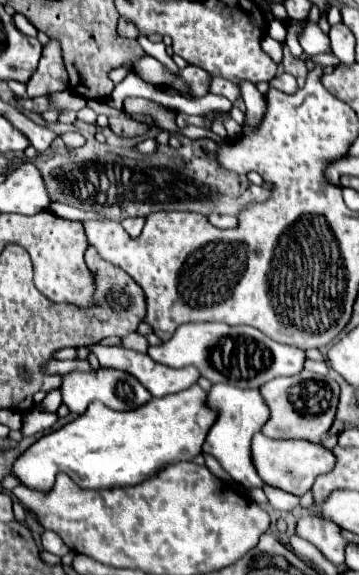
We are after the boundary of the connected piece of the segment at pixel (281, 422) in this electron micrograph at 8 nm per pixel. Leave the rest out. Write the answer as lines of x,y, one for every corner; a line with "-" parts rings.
301,371
285,379
273,379
265,383
261,387
261,395
265,397
271,409
271,419
263,425
261,433
273,439
309,439
313,443
321,443
323,435
329,431
335,419
335,409
339,401
339,383
331,377

